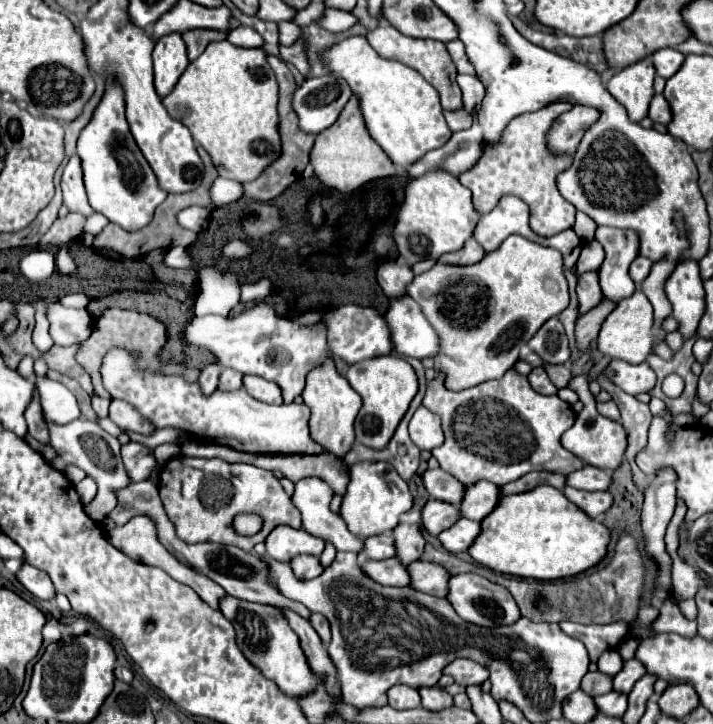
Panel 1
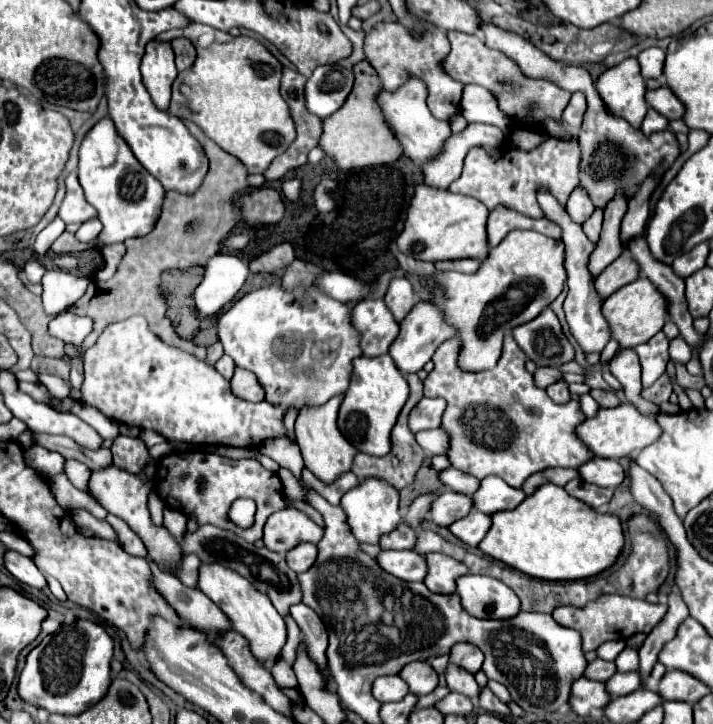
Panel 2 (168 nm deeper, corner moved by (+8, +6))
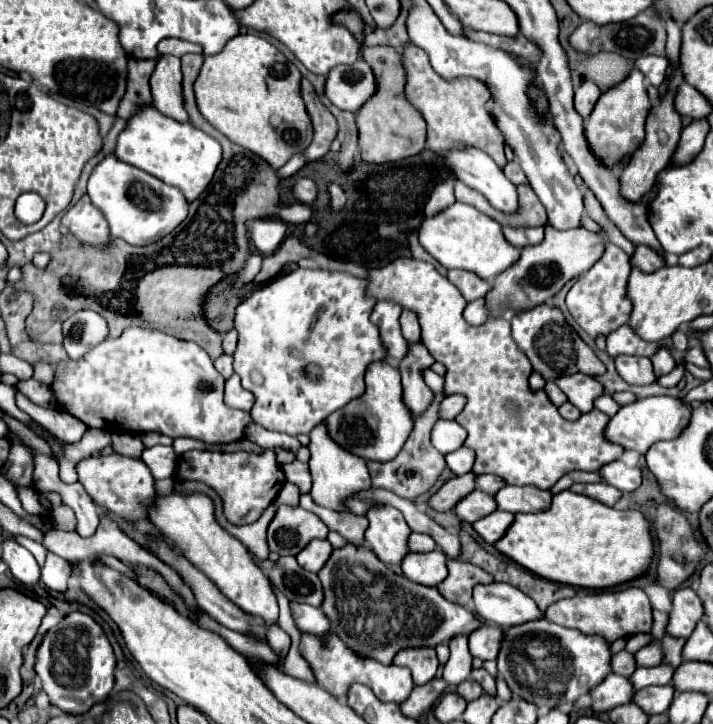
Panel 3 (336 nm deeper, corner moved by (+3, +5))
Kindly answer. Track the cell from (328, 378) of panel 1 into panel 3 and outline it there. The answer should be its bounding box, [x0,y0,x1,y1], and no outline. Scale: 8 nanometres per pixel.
[308,421,370,511]

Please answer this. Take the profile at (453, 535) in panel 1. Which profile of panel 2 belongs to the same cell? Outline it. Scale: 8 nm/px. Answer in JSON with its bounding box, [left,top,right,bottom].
[449,510,491,546]

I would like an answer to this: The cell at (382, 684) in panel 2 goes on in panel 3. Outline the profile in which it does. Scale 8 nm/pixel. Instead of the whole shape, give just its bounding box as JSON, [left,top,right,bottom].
[302,631,414,703]

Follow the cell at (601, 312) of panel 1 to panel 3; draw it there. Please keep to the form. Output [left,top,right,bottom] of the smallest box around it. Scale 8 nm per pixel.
[630,245,666,273]

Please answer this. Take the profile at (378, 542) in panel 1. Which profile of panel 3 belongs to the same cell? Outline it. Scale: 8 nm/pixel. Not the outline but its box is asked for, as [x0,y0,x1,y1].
[408,533,436,553]

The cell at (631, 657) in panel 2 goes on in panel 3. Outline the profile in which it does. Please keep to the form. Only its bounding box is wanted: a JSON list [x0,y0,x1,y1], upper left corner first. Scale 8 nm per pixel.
[634,643,662,667]

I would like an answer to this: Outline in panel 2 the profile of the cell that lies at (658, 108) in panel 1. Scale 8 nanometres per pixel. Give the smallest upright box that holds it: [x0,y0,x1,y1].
[647,86,685,120]

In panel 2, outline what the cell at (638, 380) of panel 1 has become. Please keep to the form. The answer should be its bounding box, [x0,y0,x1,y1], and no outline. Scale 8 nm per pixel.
[609,350,659,414]

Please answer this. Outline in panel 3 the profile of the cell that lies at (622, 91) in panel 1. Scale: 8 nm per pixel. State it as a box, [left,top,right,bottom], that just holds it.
[584,69,652,167]

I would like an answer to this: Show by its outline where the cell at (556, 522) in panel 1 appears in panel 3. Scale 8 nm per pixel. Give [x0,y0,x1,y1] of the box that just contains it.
[494,491,652,589]

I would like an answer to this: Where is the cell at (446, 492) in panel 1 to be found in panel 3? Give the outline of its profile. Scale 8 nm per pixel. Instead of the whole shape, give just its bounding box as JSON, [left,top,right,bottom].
[476,475,502,495]

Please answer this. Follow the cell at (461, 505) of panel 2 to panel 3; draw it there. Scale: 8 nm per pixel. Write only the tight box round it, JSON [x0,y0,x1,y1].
[454,491,496,523]

